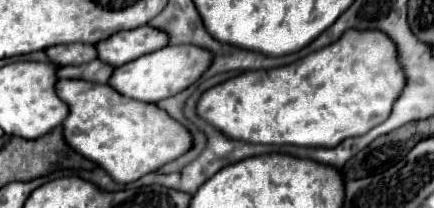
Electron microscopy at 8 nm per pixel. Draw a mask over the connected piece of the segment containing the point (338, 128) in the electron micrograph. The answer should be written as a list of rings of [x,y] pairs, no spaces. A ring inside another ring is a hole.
[[[347,30],[337,42],[289,66],[243,72],[209,88],[197,100],[195,112],[231,140],[333,148],[381,124],[403,86],[395,44],[383,32]]]

